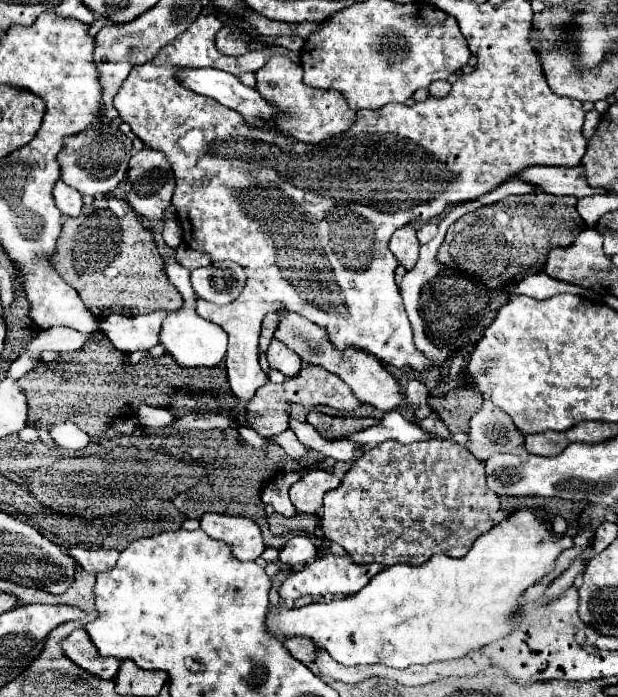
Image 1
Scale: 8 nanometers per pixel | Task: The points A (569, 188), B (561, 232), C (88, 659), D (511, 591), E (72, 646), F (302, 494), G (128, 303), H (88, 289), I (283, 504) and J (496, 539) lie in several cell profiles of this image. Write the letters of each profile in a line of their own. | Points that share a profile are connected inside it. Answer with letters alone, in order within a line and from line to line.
A
B
C E
D J
F
G H
I

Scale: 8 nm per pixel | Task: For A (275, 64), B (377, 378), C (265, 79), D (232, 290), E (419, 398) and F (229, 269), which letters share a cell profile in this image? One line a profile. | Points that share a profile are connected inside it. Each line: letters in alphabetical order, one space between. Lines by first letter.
A C
B
D F
E

